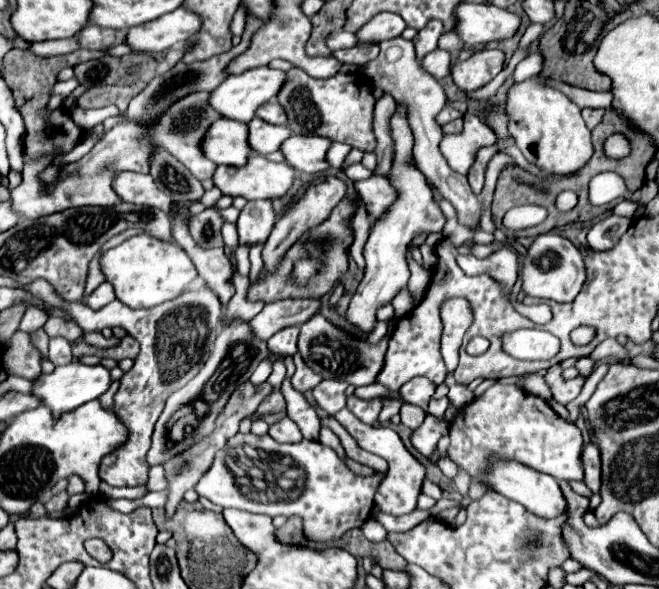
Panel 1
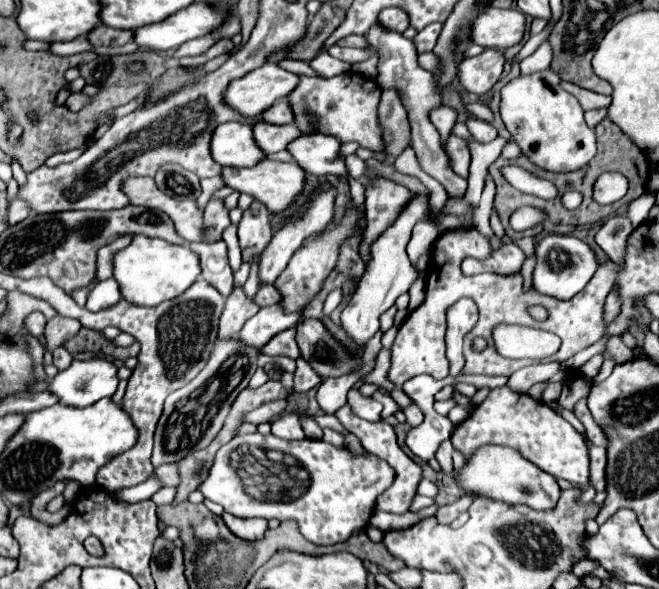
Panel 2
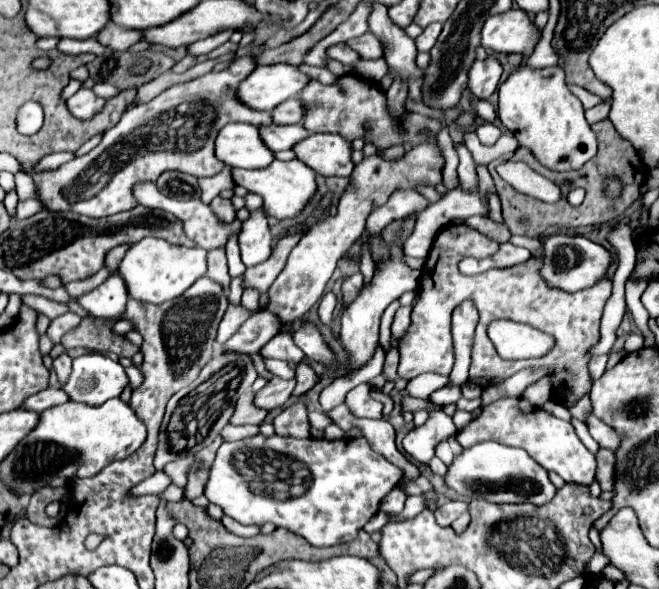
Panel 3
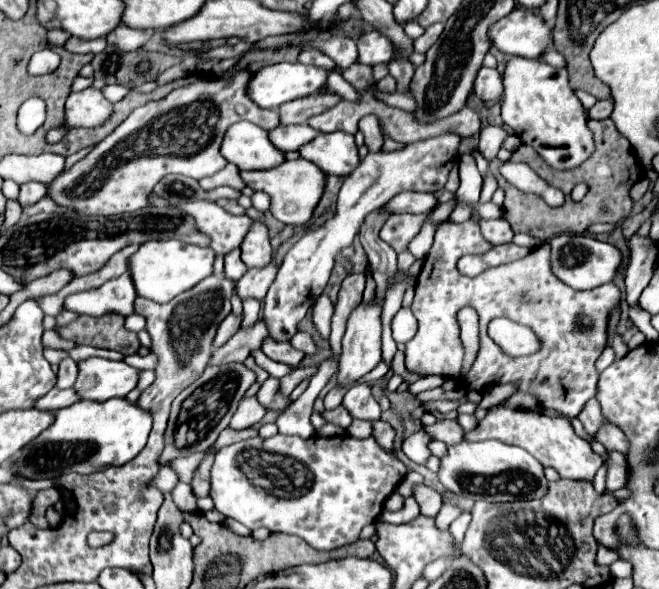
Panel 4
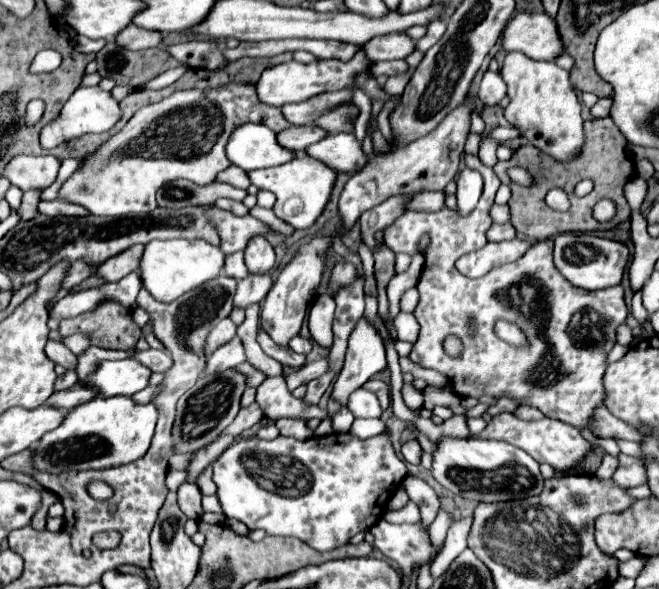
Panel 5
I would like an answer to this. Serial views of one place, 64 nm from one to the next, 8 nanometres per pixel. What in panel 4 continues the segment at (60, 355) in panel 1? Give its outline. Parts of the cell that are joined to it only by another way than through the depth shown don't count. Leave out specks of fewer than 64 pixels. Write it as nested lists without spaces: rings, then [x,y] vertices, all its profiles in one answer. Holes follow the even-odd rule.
[[[64,358],[58,366],[58,388],[70,388],[76,380],[76,362],[72,358]]]

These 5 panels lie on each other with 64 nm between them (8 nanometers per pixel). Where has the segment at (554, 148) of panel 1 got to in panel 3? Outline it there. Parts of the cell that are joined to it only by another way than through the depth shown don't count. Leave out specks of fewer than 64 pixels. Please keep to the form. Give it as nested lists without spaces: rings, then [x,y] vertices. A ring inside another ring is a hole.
[[[516,68],[500,86],[498,116],[514,132],[520,146],[528,148],[534,158],[556,172],[582,168],[596,154],[596,136],[584,118],[582,102],[566,88],[564,70],[554,68]]]

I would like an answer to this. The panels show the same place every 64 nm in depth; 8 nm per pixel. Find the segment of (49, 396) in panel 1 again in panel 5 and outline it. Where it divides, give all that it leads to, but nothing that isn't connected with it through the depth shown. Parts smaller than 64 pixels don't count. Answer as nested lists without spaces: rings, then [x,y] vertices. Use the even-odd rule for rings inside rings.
[[[126,358],[118,362],[102,360],[92,374],[80,380],[84,386],[92,388],[98,396],[132,396],[134,392],[146,388],[148,376],[152,372],[140,362]]]

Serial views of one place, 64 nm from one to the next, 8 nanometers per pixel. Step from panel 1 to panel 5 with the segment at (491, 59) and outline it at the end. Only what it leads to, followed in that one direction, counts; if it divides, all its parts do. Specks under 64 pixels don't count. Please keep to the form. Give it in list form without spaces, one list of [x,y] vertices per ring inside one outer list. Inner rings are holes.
[[[486,70],[486,72],[482,74],[480,88],[478,88],[478,98],[482,100],[482,104],[494,106],[494,104],[498,104],[504,96],[506,96],[506,84],[504,84],[502,76],[500,76],[498,72]]]

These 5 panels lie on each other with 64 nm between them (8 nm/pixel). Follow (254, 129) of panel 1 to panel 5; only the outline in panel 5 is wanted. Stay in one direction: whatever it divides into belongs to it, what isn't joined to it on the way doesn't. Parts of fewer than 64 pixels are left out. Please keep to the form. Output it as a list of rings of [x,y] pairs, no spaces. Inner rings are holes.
[[[290,126],[284,132],[278,132],[276,140],[286,150],[296,152],[296,150],[304,150],[308,144],[322,140],[322,136],[326,136],[326,132],[318,126]]]

